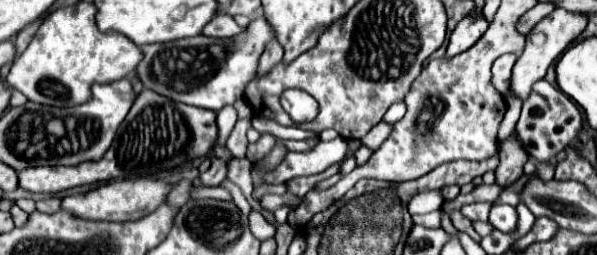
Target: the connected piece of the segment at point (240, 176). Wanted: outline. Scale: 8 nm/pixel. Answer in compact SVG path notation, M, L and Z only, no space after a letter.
M233 157L228 163L228 174L227 177L230 181L240 187L244 196L249 201L251 207L262 213L264 218L271 224L275 224L274 215L271 212L264 210L260 202L253 198L251 195L254 189L253 181L251 177L253 163L245 158Z

